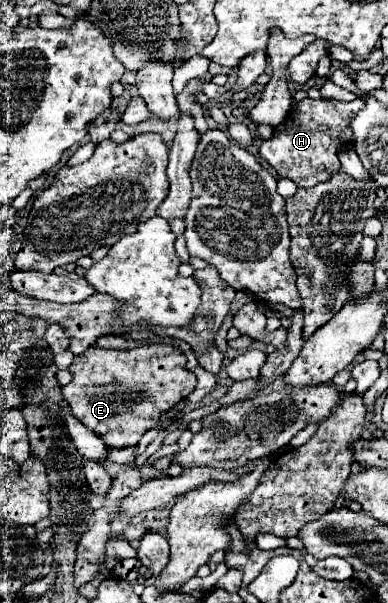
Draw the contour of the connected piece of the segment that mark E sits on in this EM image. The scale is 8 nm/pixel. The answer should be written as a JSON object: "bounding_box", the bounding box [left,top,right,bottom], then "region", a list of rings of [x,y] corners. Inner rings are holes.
{"bounding_box":[63,343,197,447],"region":[[[151,343],[129,351],[115,351],[115,349],[101,349],[101,347],[89,347],[85,353],[77,355],[71,363],[69,371],[73,373],[73,381],[63,387],[63,397],[67,405],[71,407],[71,413],[93,433],[97,433],[107,447],[135,447],[141,439],[141,435],[155,427],[161,413],[169,411],[173,405],[183,401],[189,393],[193,393],[197,385],[197,377],[193,371],[187,369],[187,357],[183,351]]]}

